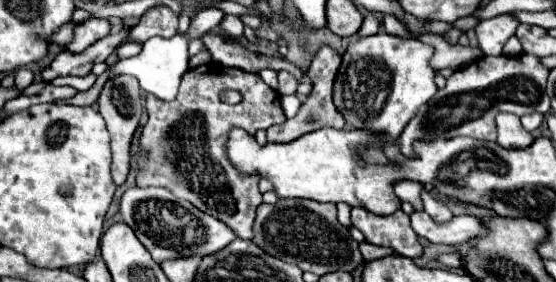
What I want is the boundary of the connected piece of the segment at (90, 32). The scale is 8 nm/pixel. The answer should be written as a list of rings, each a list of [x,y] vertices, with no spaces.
[[[89,18],[81,24],[75,26],[73,30],[73,40],[65,46],[65,50],[69,52],[83,52],[85,48],[89,48],[91,44],[95,44],[101,36],[107,36],[111,32],[111,24],[107,20],[97,20],[97,18]]]

